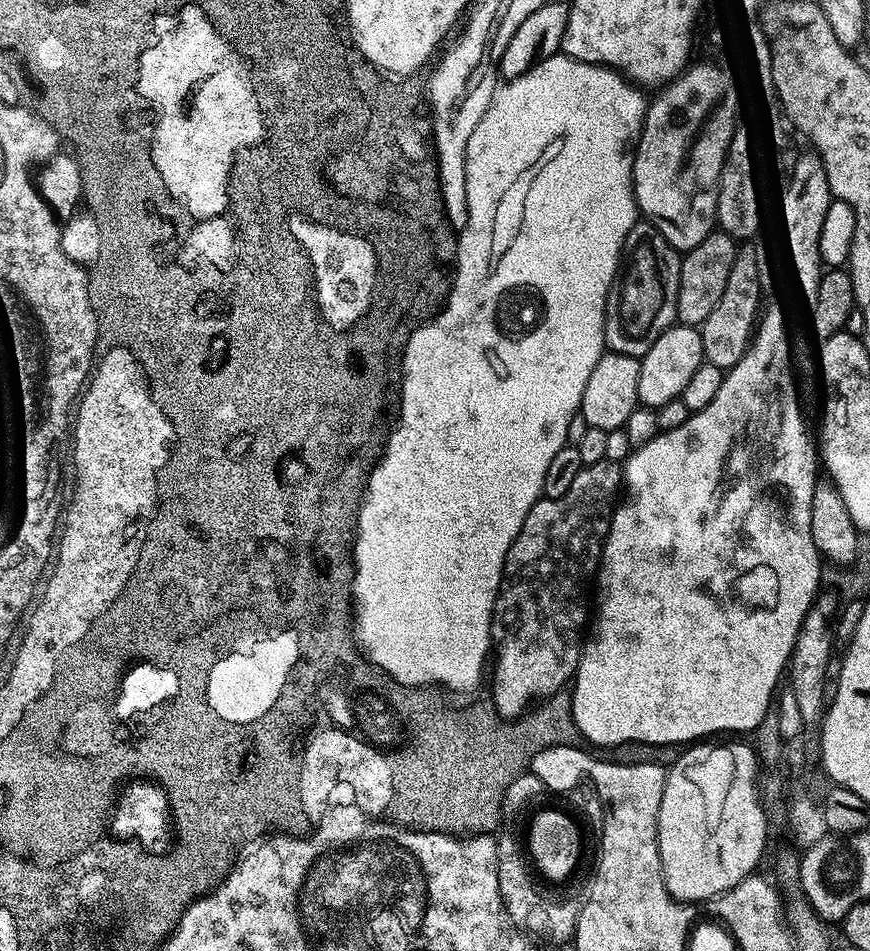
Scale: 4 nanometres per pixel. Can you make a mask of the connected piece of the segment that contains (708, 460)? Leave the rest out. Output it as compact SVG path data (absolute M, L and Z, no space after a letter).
M776 300L769 304L767 301L744 357L724 372L724 381L722 386L718 386L714 398L710 398L702 410L691 413L682 426L674 426L674 430L665 432L657 431L643 445L633 447L624 460L622 499L615 505L612 520L608 523L608 537L602 541L602 555L594 577L595 591L596 588L600 591L596 608L594 604L596 629L592 632L592 640L583 641L575 681L570 688L574 722L581 737L589 740L589 745L650 742L684 746L701 738L712 738L708 736L715 732L751 733L773 707L781 683L780 675L783 672L785 675L789 667L800 628L806 614L814 607L815 600L812 599L822 585L822 557L810 534L810 502L818 479L818 444L813 433L812 436L808 433L803 400L812 372L814 374L814 360L799 352L799 348L800 340L788 325L787 310Z

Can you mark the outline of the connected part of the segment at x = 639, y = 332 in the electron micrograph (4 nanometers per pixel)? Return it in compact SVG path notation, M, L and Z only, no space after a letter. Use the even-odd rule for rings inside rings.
M637 223L636 227L630 230L630 234L626 234L624 249L620 251L620 267L616 270L612 287L608 289L608 305L604 311L604 343L607 351L643 358L650 346L654 346L656 339L673 327L676 320L680 261L681 257L676 249L664 241L660 231L652 223Z

